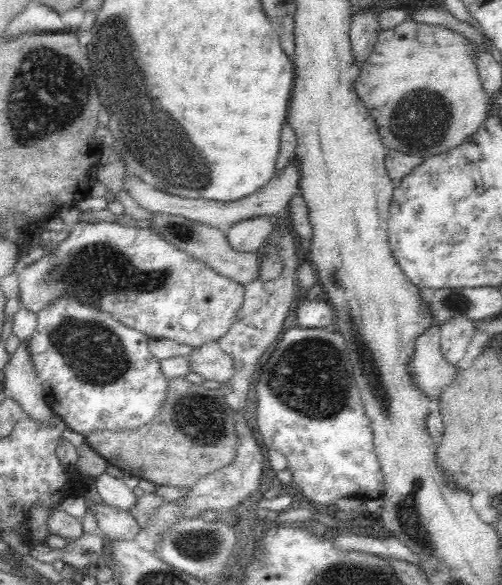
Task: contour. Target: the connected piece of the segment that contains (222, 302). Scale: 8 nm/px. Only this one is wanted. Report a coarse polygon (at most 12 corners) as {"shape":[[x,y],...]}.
{"shape":[[77,220],[18,274],[36,316],[74,298],[192,348],[239,282],[148,229]]}

